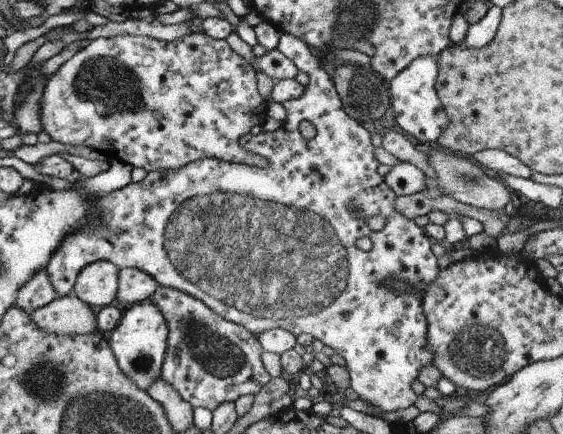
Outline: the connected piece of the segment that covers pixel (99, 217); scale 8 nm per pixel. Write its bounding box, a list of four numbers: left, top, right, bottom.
[45,32,439,411]

